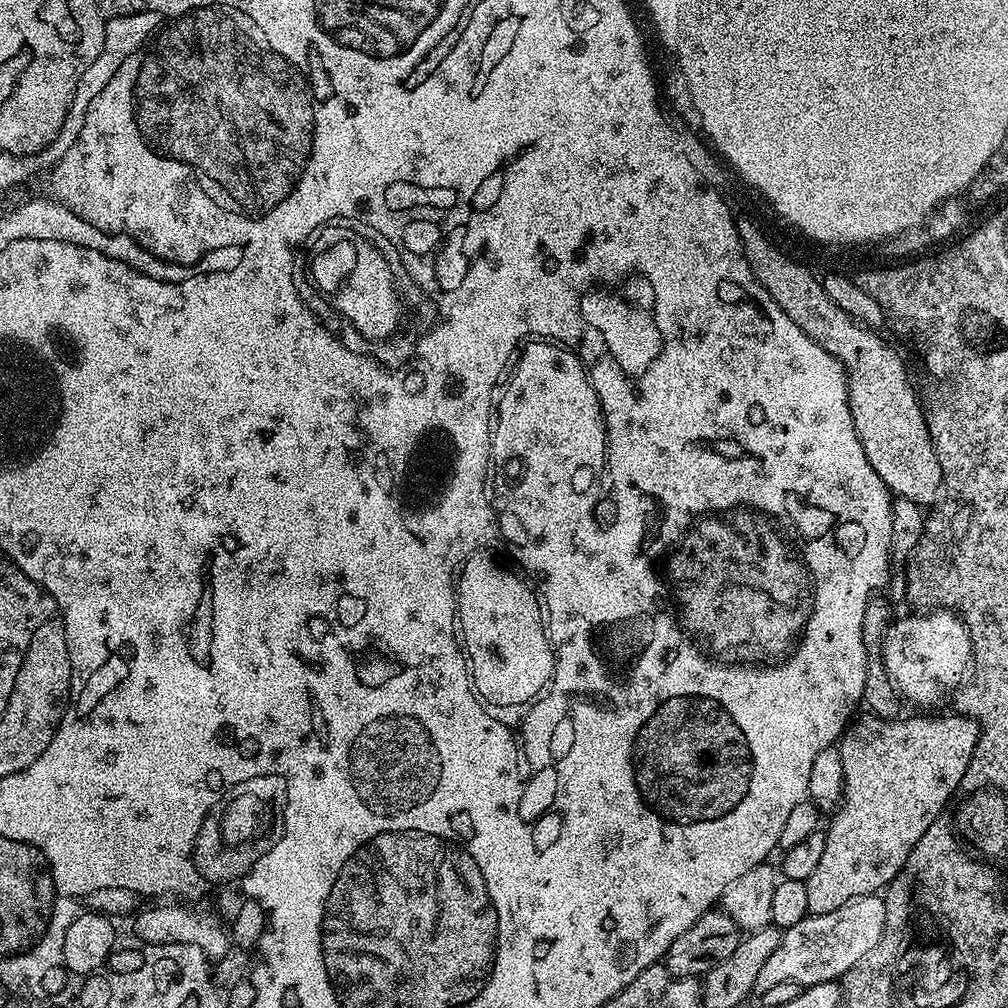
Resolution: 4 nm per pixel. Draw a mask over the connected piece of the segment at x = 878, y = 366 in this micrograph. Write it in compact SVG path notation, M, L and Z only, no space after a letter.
M818 290L818 306L808 306L808 310L790 310L792 316L790 322L802 330L822 350L829 352L844 367L844 373L848 376L848 405L850 414L854 418L854 430L858 434L858 442L862 442L862 450L866 450L866 462L874 466L874 474L882 478L893 497L909 499L921 506L928 506L941 495L944 479L942 478L942 466L936 457L936 451L930 438L928 421L922 400L916 397L912 384L908 381L908 368L904 360L883 340L879 331L873 330L863 324L859 324L846 310L834 306L830 302L830 294L826 290Z

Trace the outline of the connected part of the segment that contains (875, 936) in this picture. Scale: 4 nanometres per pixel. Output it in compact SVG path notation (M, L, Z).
M880 894L851 900L846 906L838 906L838 910L830 910L830 914L810 914L802 918L802 922L781 931L778 950L766 958L766 966L762 966L758 974L755 991L762 993L771 990L781 982L807 986L827 980L839 981L846 970L850 970L850 966L866 958L866 954L878 946L885 922L886 906Z

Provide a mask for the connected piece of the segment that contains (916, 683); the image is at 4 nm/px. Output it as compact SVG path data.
M947 608L912 615L916 616L904 616L889 623L882 645L884 669L907 703L909 700L920 707L917 709L932 710L965 679L972 659L972 639L959 615Z

